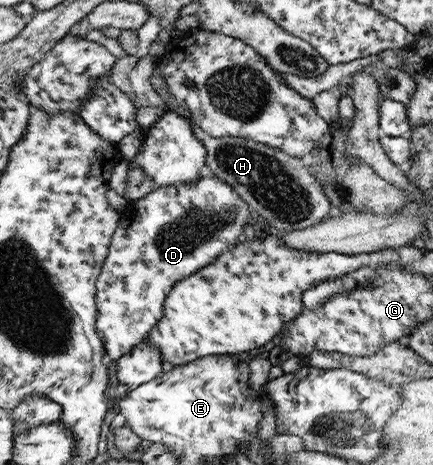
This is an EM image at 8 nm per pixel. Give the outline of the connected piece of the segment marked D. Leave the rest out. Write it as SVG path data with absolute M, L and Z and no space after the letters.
M207 173L194 186L164 186L155 189L138 202L132 201L120 218L120 225L113 234L108 260L97 278L96 326L105 343L106 354L117 361L128 354L136 345L149 338L165 316L165 298L173 286L183 278L204 269L222 252L238 243L241 235L256 222L249 205L232 186Z

